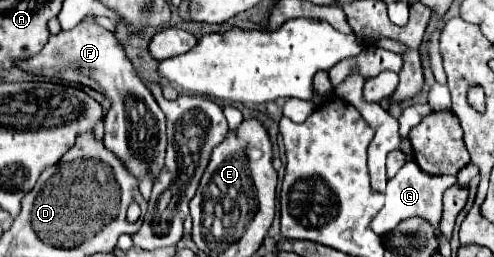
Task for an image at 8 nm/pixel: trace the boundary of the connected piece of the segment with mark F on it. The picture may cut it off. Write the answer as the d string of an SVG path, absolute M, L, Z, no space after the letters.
M87 17L75 29L51 35L41 53L17 65L33 75L61 77L71 83L89 85L107 93L111 107L105 115L105 147L123 161L135 179L141 181L151 175L151 179L157 181L157 175L165 167L165 115L151 91L137 77L123 47L107 29L95 25L91 17Z

